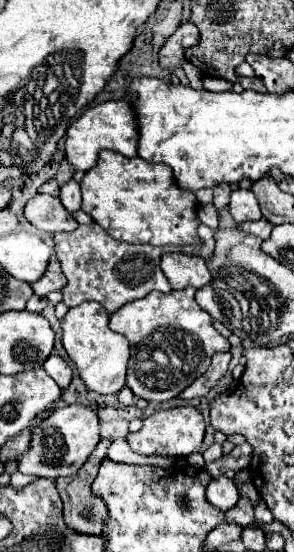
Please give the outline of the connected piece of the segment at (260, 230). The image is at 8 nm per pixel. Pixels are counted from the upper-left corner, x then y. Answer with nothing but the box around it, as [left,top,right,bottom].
[241,218,273,240]

